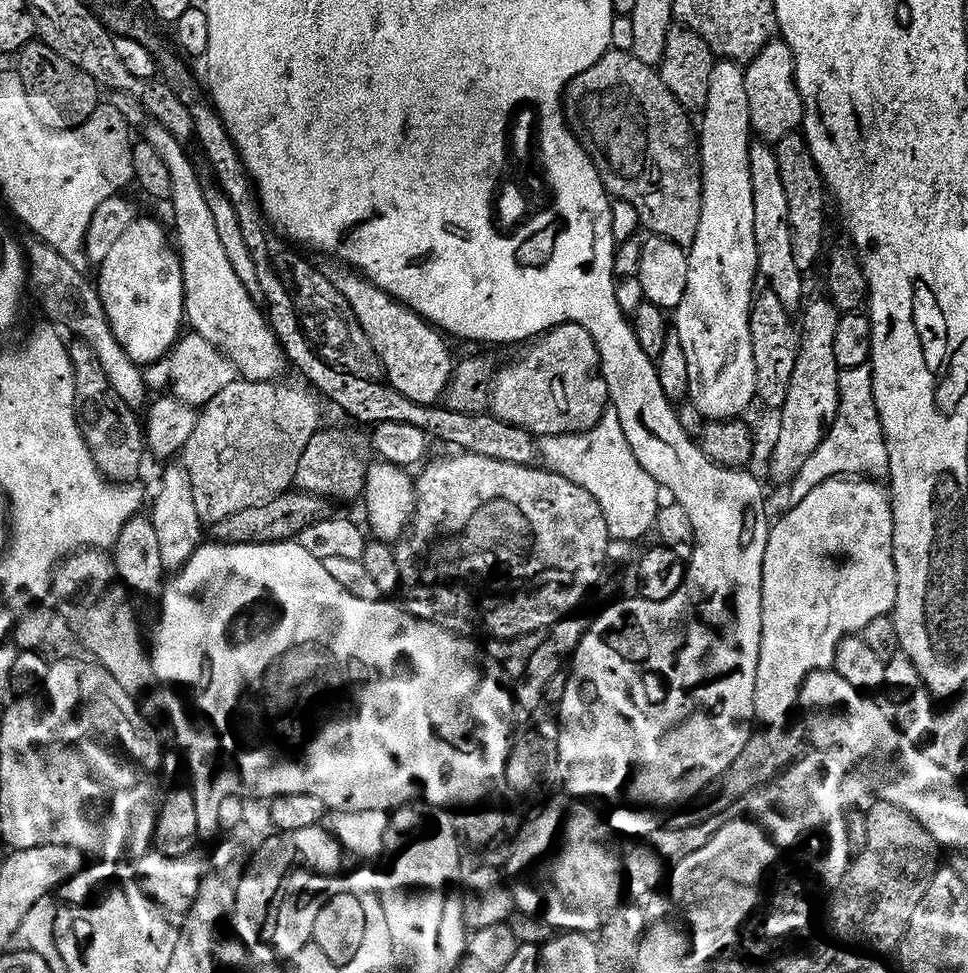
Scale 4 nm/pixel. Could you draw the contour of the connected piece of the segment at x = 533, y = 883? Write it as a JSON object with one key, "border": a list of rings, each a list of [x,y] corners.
{"border":[[[556,800],[553,804],[545,803],[540,813],[520,832],[520,837],[512,844],[512,853],[508,856],[507,875],[516,907],[528,916],[539,916],[553,930],[561,933],[583,932],[599,933],[600,927],[608,919],[621,911],[620,899],[625,899],[626,885],[624,882],[624,861],[616,853],[614,845],[608,841],[610,829],[603,819],[596,817],[591,803],[576,802],[564,820],[564,804]]]}

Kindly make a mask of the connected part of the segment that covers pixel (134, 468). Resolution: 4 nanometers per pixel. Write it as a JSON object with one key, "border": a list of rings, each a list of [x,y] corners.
{"border":[[[73,339],[68,348],[67,363],[72,365],[74,394],[76,395],[76,421],[82,438],[94,458],[101,474],[114,484],[130,484],[141,479],[140,471],[146,461],[144,426],[137,409],[126,406],[114,390],[98,354],[90,350],[84,340]]]}

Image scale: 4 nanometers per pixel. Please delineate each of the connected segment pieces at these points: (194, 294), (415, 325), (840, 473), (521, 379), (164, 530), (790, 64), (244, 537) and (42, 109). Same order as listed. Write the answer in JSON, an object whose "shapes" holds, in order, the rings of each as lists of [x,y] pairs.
{"shapes":[[[[149,123],[147,132],[146,143],[154,149],[158,158],[162,158],[170,174],[170,205],[172,216],[176,219],[174,244],[182,266],[187,327],[219,348],[243,379],[254,382],[279,381],[286,369],[284,351],[272,333],[268,317],[257,297],[248,293],[238,274],[234,274],[234,266],[230,266],[230,257],[222,247],[214,214],[210,214],[210,206],[206,206],[205,185],[200,184],[200,176],[188,157],[189,149],[160,124]]],[[[336,262],[329,265],[323,269],[326,278],[330,278],[330,282],[334,282],[338,290],[342,290],[362,330],[366,330],[366,338],[374,342],[374,350],[378,350],[384,363],[387,383],[391,384],[394,390],[398,390],[398,394],[406,394],[410,402],[435,405],[443,401],[454,367],[452,352],[447,344],[449,341],[417,312],[409,310],[353,269]]],[[[863,364],[857,368],[845,368],[840,374],[840,405],[836,421],[824,435],[822,446],[806,458],[802,470],[790,485],[792,504],[802,502],[814,486],[824,480],[835,480],[840,477],[848,478],[880,478],[888,470],[888,451],[884,441],[884,431],[880,415],[872,393],[872,365]]],[[[560,324],[528,347],[513,364],[497,371],[492,385],[491,415],[537,438],[593,428],[610,401],[604,371],[600,369],[600,355],[591,334],[577,324]]],[[[172,462],[165,468],[168,469],[160,476],[160,489],[156,492],[156,501],[153,504],[151,501],[150,504],[150,517],[159,537],[164,571],[175,574],[186,566],[186,562],[190,562],[190,558],[203,544],[202,534],[204,532],[205,535],[206,528],[194,501],[193,480],[183,463]]],[[[777,38],[764,47],[762,52],[747,61],[744,68],[746,78],[746,94],[750,97],[750,118],[752,119],[752,131],[761,141],[775,142],[782,137],[797,131],[804,122],[804,103],[800,97],[800,91],[796,85],[796,59],[792,57],[790,46],[783,39]]],[[[293,490],[266,502],[266,506],[250,506],[239,514],[230,514],[222,522],[211,525],[210,536],[217,544],[286,544],[295,541],[314,522],[330,520],[334,515],[333,501],[324,500],[309,492]]],[[[33,42],[18,53],[20,65],[18,71],[22,78],[22,86],[26,86],[26,98],[30,98],[30,110],[34,110],[34,118],[55,132],[73,132],[78,126],[88,123],[88,119],[101,107],[102,89],[90,78],[90,74],[82,74],[78,66],[70,66],[62,54],[54,54],[50,46],[43,42]]]]}

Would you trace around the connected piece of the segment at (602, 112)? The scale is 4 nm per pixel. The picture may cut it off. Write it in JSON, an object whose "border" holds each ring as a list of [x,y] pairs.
{"border":[[[610,50],[597,64],[590,66],[590,70],[578,74],[578,78],[574,78],[574,82],[570,82],[570,86],[564,92],[563,102],[564,117],[568,123],[568,129],[576,136],[577,142],[588,152],[588,156],[594,162],[609,197],[622,202],[630,202],[630,206],[634,206],[634,210],[638,210],[641,225],[645,229],[649,228],[649,233],[652,236],[666,238],[685,250],[691,248],[694,238],[698,234],[698,222],[702,218],[702,186],[704,181],[700,170],[698,136],[694,131],[694,124],[688,121],[691,120],[689,113],[685,112],[681,104],[677,102],[674,94],[670,94],[666,82],[662,82],[659,71],[646,62],[638,62],[638,58],[633,56],[631,52]]]}

